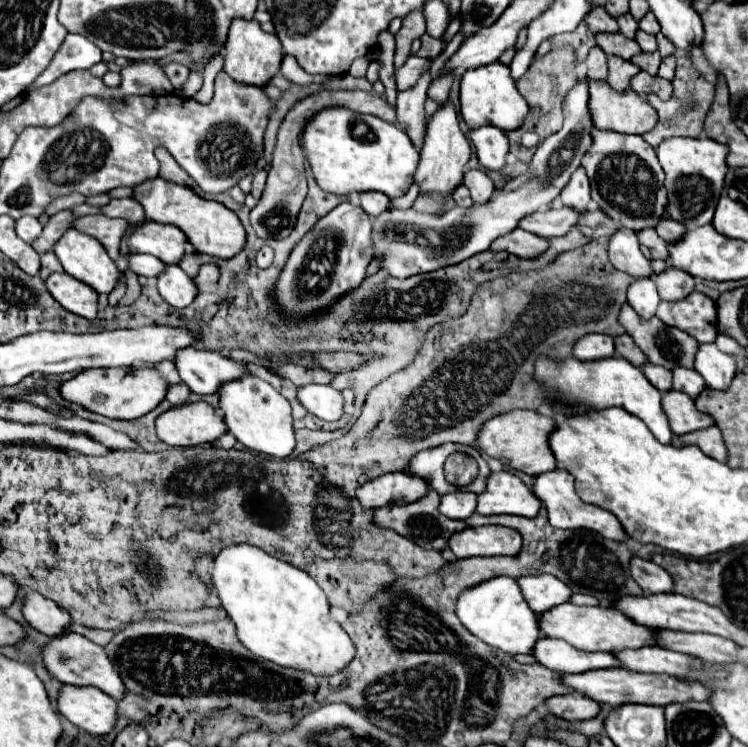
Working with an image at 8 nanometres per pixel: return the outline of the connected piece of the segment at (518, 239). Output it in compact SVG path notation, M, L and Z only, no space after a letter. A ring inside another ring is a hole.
M513 229L513 233L507 233L505 237L497 237L493 245L489 247L493 251L507 251L517 257L537 257L547 249L547 239L537 237L533 233L527 233L523 229Z

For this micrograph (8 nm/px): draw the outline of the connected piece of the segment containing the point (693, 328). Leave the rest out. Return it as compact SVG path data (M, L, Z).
M699 291L689 293L681 301L661 301L657 307L657 317L665 321L665 325L679 327L689 333L699 343L711 343L717 337L715 303Z

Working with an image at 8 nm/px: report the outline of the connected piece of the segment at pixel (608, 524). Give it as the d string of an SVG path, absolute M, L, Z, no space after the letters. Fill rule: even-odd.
M553 469L549 473L541 473L535 477L535 483L533 483L533 493L545 503L547 507L547 513L549 513L549 523L557 529L591 529L591 531L597 531L601 533L603 537L607 539L613 539L613 541L625 541L625 533L623 533L623 527L621 523L617 521L617 517L597 505L591 505L591 503L583 503L579 499L579 495L575 493L575 487L573 487L573 477L563 471L563 469Z

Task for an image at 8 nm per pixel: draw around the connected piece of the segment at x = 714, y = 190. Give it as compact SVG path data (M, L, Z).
M667 139L657 147L659 163L665 171L665 187L669 193L667 213L689 229L711 223L727 175L727 149L713 139Z

